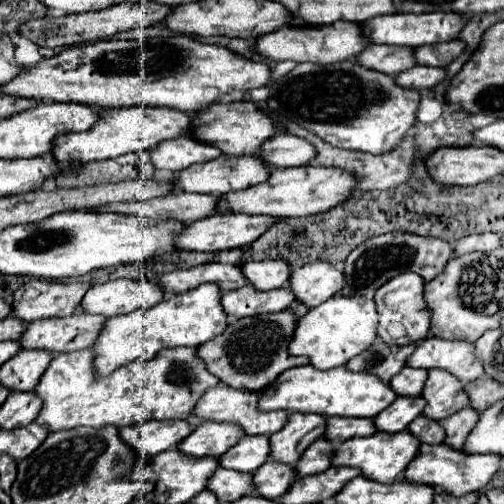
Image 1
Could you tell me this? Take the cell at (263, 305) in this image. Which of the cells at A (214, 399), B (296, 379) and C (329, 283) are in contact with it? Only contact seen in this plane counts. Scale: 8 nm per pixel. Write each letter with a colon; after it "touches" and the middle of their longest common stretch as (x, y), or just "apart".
A: apart
B: apart
C: touches (292, 292)

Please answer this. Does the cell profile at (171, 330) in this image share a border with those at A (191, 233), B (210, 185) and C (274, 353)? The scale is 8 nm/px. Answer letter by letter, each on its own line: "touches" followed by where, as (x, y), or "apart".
A: apart
B: apart
C: touches (215, 336)

